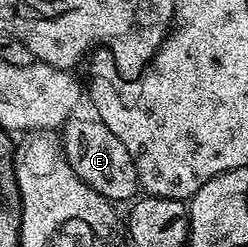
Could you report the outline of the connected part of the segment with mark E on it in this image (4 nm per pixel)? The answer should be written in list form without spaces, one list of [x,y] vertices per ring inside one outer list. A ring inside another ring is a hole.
[[[98,118],[92,120],[69,119],[62,128],[62,147],[66,162],[98,194],[102,194],[106,199],[119,202],[119,200],[128,200],[132,202],[137,199],[141,191],[138,182],[138,174],[134,162],[130,158],[130,150],[122,146],[122,142]]]

